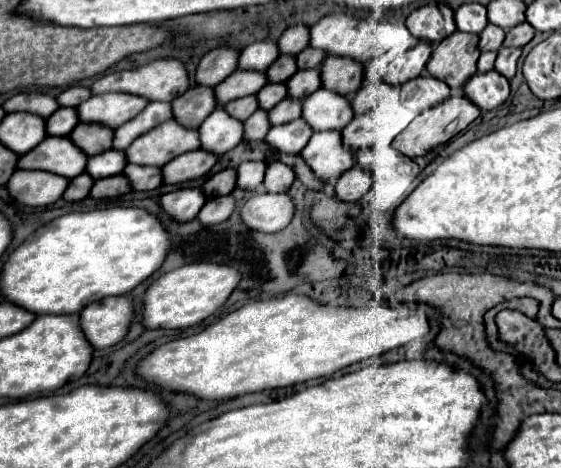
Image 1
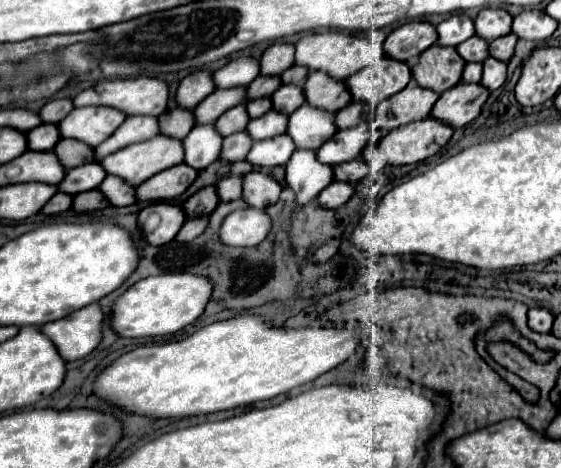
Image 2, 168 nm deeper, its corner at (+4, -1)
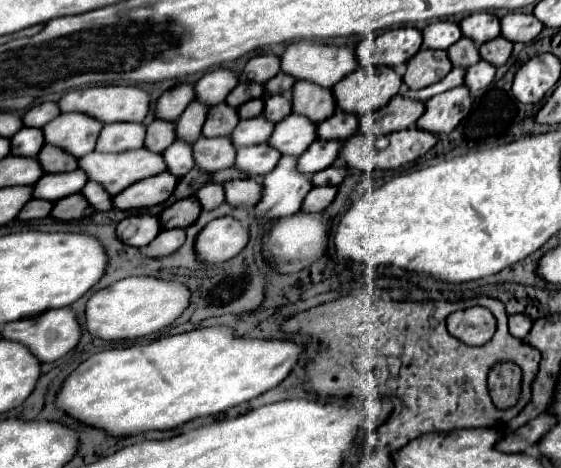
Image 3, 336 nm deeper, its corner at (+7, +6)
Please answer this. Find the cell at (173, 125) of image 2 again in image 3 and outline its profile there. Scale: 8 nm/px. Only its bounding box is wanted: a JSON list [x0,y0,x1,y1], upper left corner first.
[145,119,175,153]

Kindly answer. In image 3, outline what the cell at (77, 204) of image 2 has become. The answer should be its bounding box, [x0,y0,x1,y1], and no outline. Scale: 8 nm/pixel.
[51,193,95,221]

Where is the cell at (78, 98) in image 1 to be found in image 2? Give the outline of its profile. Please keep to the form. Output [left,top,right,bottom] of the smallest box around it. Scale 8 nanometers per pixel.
[40,98,72,124]

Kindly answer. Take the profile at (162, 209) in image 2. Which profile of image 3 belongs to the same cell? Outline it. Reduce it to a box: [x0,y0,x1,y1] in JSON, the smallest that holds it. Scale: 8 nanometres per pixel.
[119,213,161,247]

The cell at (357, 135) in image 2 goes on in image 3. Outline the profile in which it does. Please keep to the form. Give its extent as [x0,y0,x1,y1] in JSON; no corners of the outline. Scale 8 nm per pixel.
[299,141,341,173]

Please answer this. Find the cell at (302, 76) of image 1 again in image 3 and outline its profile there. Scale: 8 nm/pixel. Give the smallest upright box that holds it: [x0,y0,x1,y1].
[263,93,291,123]

